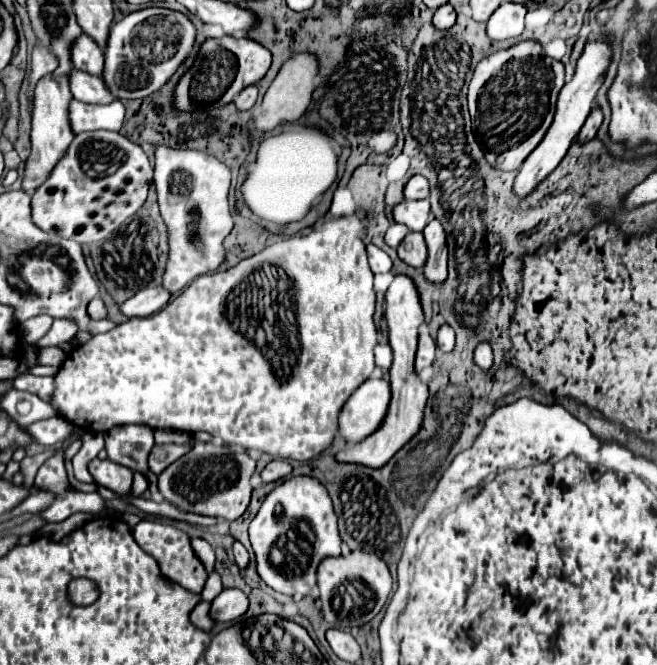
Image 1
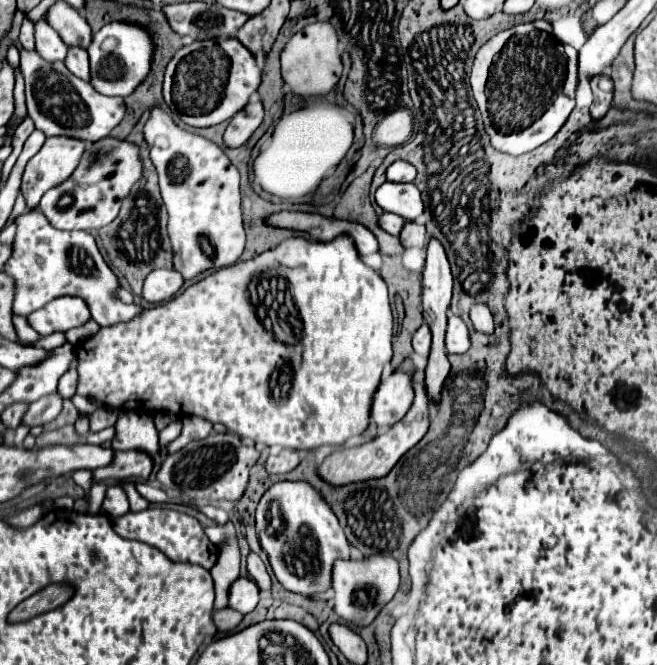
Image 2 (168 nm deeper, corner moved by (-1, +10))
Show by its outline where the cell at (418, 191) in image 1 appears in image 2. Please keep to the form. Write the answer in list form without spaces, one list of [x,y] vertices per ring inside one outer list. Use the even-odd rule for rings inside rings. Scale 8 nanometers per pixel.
[[[396,160],[386,168],[386,180],[390,182],[414,182],[416,168],[406,160]]]

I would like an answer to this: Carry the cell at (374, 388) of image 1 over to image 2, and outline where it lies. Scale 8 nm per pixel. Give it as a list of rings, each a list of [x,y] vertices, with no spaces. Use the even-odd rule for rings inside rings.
[[[396,370],[390,376],[384,376],[380,388],[374,394],[372,402],[372,420],[378,424],[380,432],[386,432],[408,414],[412,406],[412,376]]]

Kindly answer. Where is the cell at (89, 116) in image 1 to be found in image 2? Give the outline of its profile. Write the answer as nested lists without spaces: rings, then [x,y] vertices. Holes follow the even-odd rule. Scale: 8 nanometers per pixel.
[[[20,50],[20,68],[26,82],[28,118],[32,118],[34,126],[46,136],[68,136],[94,142],[108,136],[126,112],[122,98],[98,94],[88,82],[72,76],[62,62],[48,62],[36,50]]]

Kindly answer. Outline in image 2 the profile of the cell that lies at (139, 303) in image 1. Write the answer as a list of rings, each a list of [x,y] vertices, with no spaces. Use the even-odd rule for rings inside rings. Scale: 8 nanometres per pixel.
[[[154,270],[148,274],[148,278],[144,282],[142,296],[148,302],[160,304],[160,302],[174,298],[178,294],[178,290],[182,288],[182,284],[184,284],[184,278],[176,270]]]

